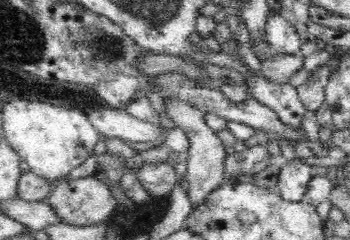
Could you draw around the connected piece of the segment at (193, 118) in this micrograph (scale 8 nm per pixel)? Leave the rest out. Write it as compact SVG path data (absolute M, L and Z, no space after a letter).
M180 99L168 100L164 114L170 117L174 124L183 128L188 135L189 144L186 149L188 157L185 172L188 180L187 195L191 200L192 207L196 207L204 202L210 192L224 183L223 177L226 175L225 160L230 151L225 148L218 135L206 124L204 120L205 112L200 111L194 105Z

